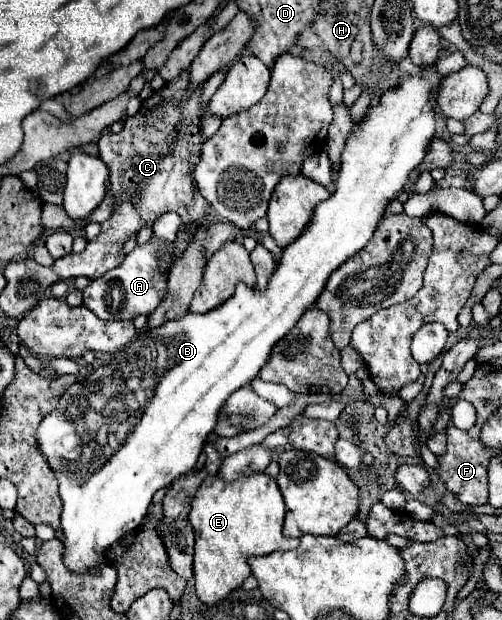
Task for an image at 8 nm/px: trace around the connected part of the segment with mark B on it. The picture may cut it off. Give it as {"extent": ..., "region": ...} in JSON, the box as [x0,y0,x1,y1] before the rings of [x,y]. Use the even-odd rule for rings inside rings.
{"extent":[36,63,442,573],"region":[[[432,63],[432,65],[422,67],[422,73],[420,73],[420,75],[404,75],[404,79],[400,81],[400,87],[398,87],[398,89],[394,87],[394,89],[386,91],[386,93],[376,101],[376,105],[370,105],[370,107],[368,107],[366,115],[358,121],[358,125],[352,129],[352,133],[350,133],[348,139],[346,139],[346,147],[344,147],[344,151],[342,151],[342,163],[340,163],[340,169],[336,171],[336,177],[334,177],[334,183],[336,183],[334,193],[330,195],[330,199],[326,199],[326,201],[322,201],[322,203],[316,205],[316,209],[314,209],[314,213],[312,213],[312,219],[310,219],[310,223],[306,225],[306,229],[302,231],[302,235],[298,235],[298,239],[294,239],[294,243],[290,243],[290,245],[284,247],[282,259],[276,263],[276,269],[274,269],[274,273],[270,275],[268,285],[266,285],[264,291],[260,291],[260,289],[256,289],[256,287],[248,287],[246,283],[236,283],[234,295],[232,295],[228,301],[224,301],[222,305],[218,305],[216,309],[208,311],[208,313],[192,313],[192,311],[188,311],[186,315],[182,315],[182,319],[166,321],[162,327],[138,331],[136,337],[134,337],[134,341],[132,341],[120,355],[114,355],[110,363],[98,367],[88,379],[76,381],[70,389],[66,389],[64,395],[62,395],[62,399],[60,399],[60,403],[58,403],[58,407],[56,407],[54,411],[50,411],[50,413],[46,415],[46,419],[42,419],[42,423],[38,425],[38,431],[36,431],[36,445],[38,445],[38,449],[42,451],[42,455],[46,457],[46,461],[50,463],[52,471],[56,473],[58,485],[60,485],[60,497],[62,497],[62,529],[64,529],[64,537],[66,537],[66,539],[64,539],[64,563],[66,563],[66,567],[70,567],[70,569],[76,571],[76,573],[82,573],[82,571],[86,571],[86,569],[90,569],[90,567],[96,567],[96,565],[104,563],[104,551],[106,551],[112,543],[116,543],[120,537],[124,537],[126,533],[134,531],[134,529],[142,523],[142,519],[144,519],[144,515],[146,515],[146,511],[148,511],[148,505],[152,503],[152,495],[154,495],[160,487],[164,487],[164,485],[168,485],[172,479],[176,479],[176,477],[188,473],[188,471],[196,465],[196,461],[198,461],[198,457],[200,457],[200,453],[202,453],[202,449],[204,449],[204,445],[206,445],[206,441],[208,441],[208,435],[214,433],[214,427],[218,425],[218,415],[220,415],[222,405],[226,403],[226,399],[228,399],[234,391],[238,391],[238,389],[250,385],[250,383],[260,375],[260,371],[262,371],[262,367],[268,363],[268,359],[270,359],[270,355],[272,355],[272,349],[274,349],[274,345],[278,343],[278,339],[286,337],[286,333],[290,333],[290,331],[294,329],[294,325],[298,323],[298,317],[302,317],[304,311],[310,309],[310,307],[318,301],[318,297],[320,297],[320,293],[322,293],[322,289],[324,289],[328,277],[330,277],[340,265],[344,265],[350,257],[358,255],[358,253],[362,251],[362,247],[366,247],[366,243],[374,237],[374,233],[376,233],[376,229],[378,229],[378,225],[380,225],[380,221],[382,221],[382,217],[384,217],[386,207],[388,207],[388,205],[396,199],[396,195],[402,193],[404,187],[410,183],[410,173],[422,163],[422,159],[426,157],[426,151],[428,151],[428,147],[430,147],[430,143],[432,143],[432,139],[434,139],[434,135],[436,135],[436,95],[438,95],[440,83],[442,83],[442,75],[438,75],[436,63]]]}

